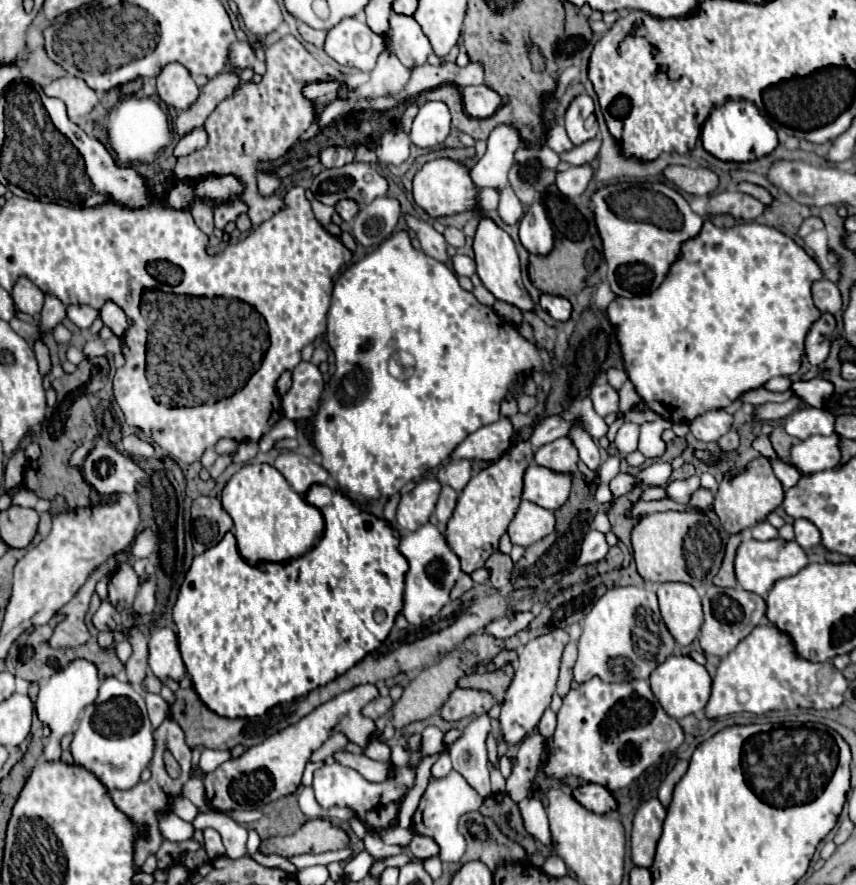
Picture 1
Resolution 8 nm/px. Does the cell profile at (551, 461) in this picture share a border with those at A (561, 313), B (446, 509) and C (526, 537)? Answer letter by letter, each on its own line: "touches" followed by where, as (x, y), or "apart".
A: apart
B: apart
C: apart

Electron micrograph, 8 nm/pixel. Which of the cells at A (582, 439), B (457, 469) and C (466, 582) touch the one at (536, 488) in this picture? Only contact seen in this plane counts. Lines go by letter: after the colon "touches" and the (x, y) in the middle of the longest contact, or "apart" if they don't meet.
A: apart
B: apart
C: apart

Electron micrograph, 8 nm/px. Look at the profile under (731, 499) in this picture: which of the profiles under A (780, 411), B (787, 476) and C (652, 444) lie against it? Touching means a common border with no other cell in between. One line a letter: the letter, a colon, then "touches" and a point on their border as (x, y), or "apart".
A: apart
B: touches (777, 477)
C: apart

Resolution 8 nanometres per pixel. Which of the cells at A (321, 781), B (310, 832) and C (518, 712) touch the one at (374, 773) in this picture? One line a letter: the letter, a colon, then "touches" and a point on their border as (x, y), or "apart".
A: touches (363, 775)
B: apart
C: apart

